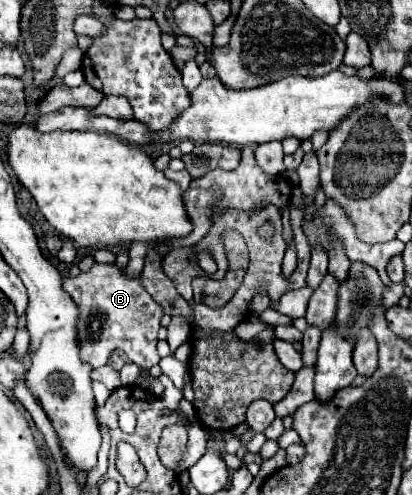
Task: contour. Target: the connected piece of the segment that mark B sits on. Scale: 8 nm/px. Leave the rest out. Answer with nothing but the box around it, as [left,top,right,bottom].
[64,262,164,368]

